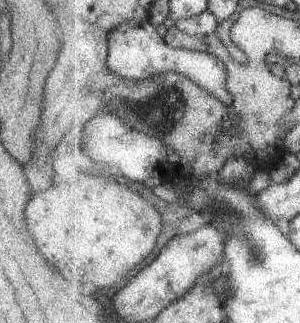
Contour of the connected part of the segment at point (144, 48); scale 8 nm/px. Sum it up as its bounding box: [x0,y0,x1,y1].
[105,21,234,106]

